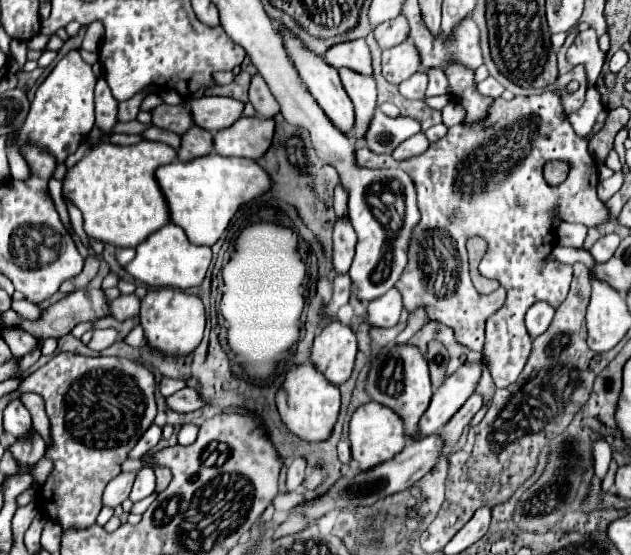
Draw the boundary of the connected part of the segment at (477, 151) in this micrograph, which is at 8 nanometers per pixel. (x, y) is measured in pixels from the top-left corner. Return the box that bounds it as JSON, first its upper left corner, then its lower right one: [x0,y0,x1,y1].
[356,92,608,388]

